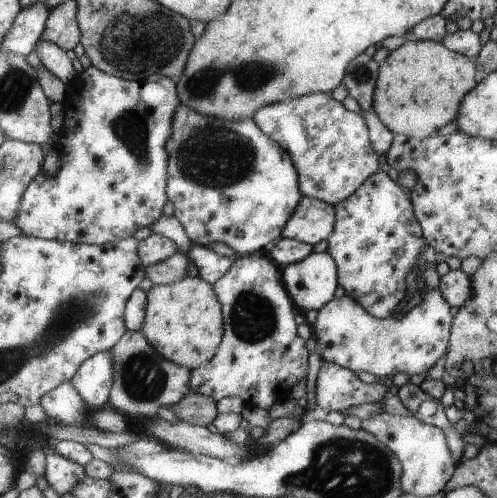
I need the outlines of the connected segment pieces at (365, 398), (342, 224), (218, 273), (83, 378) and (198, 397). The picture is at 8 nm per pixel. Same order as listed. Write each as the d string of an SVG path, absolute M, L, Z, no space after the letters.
M323 361L315 382L315 404L328 412L345 412L353 406L378 402L385 398L388 387L365 384L355 372Z
M380 170L351 198L334 207L336 228L329 236L327 251L337 262L340 286L378 318L390 318L403 302L407 272L413 272L428 245L410 196L385 170Z
M197 244L191 248L189 257L198 268L199 276L203 277L205 281L213 286L217 284L217 282L233 268L233 264L235 264L235 261L223 256L218 256L213 253L213 250L207 250L207 248L197 246Z
M105 350L91 356L73 376L71 384L77 388L85 404L92 410L103 408L109 403L113 388L113 354Z
M191 392L171 408L179 421L206 427L218 418L218 402L200 393Z

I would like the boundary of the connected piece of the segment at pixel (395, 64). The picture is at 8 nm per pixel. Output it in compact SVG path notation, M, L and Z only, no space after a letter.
M433 40L403 42L397 49L391 51L389 57L383 60L383 64L380 64L373 109L381 122L395 134L403 134L410 138L427 138L436 135L443 126L457 119L461 102L469 92L473 91L473 88L478 86L475 78L477 70L475 60L450 50L445 44Z

